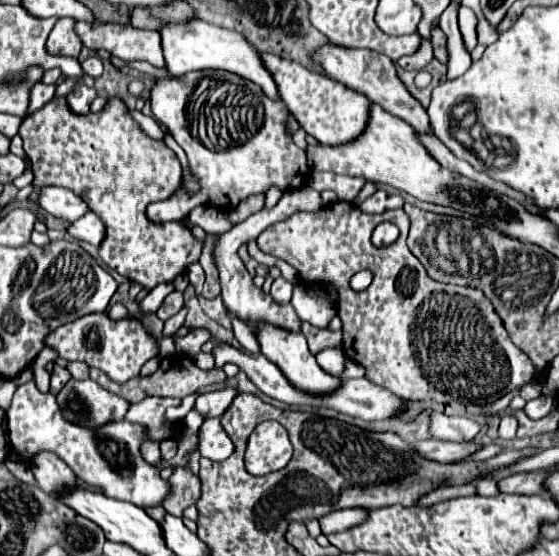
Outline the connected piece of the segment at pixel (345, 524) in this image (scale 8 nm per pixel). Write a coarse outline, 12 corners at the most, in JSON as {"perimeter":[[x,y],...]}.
{"perimeter":[[367,508],[335,510],[319,518],[325,536],[367,520]]}

